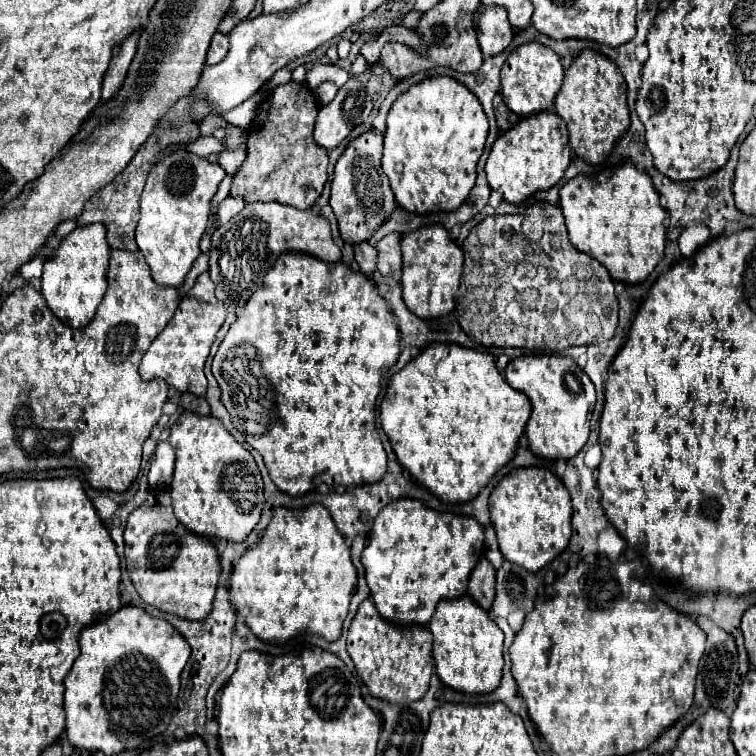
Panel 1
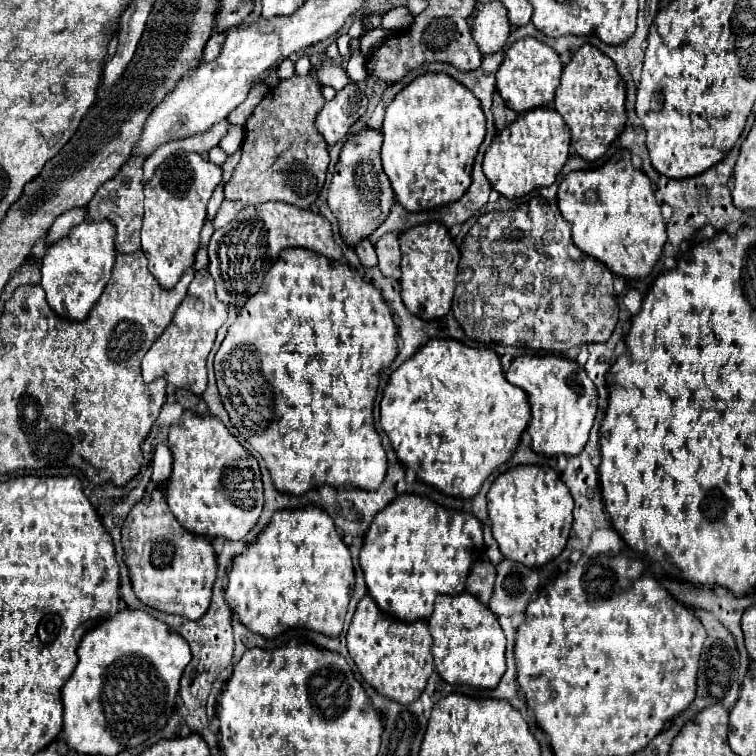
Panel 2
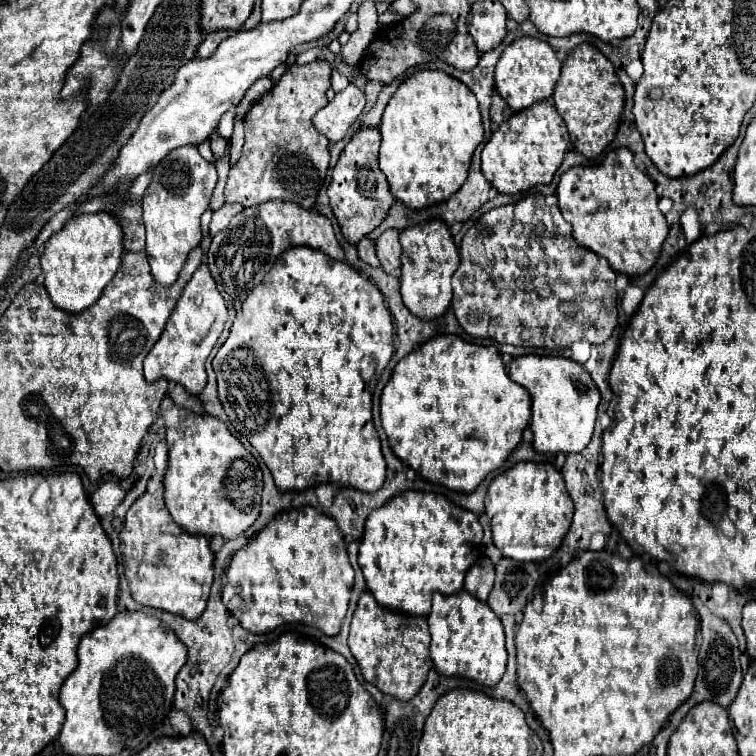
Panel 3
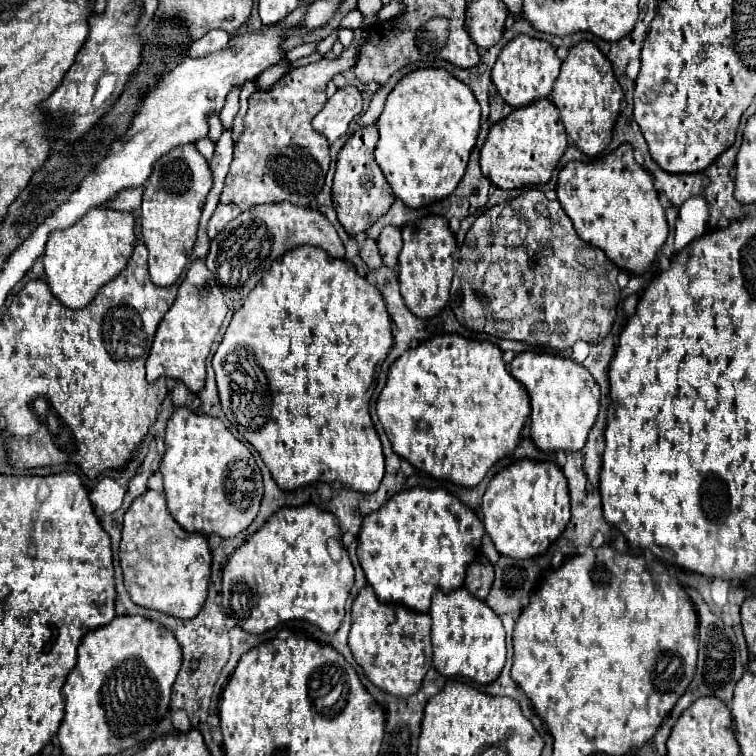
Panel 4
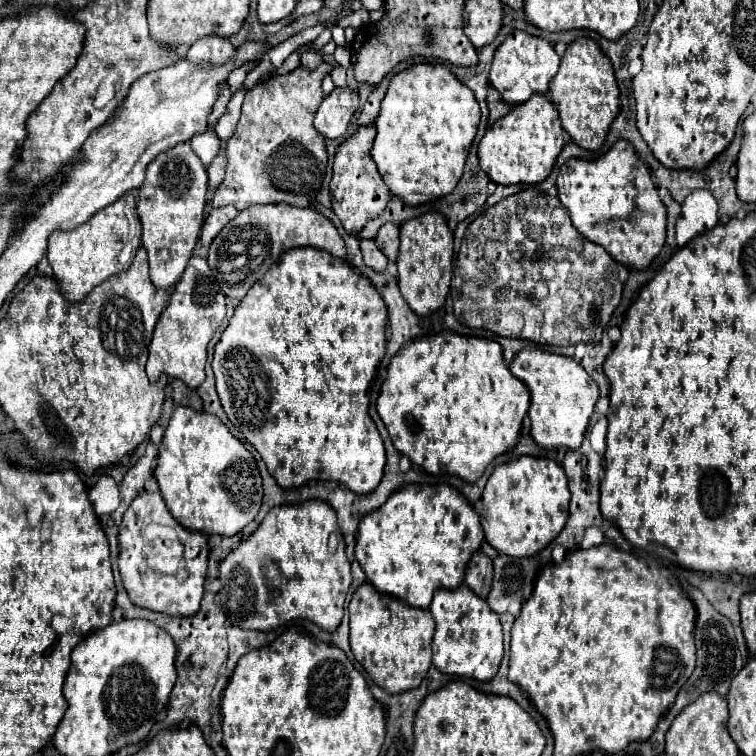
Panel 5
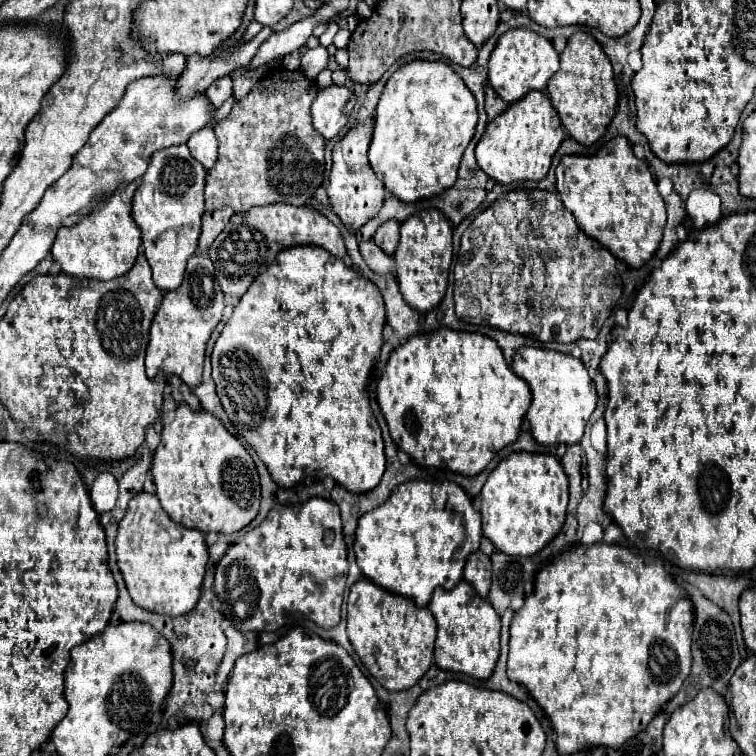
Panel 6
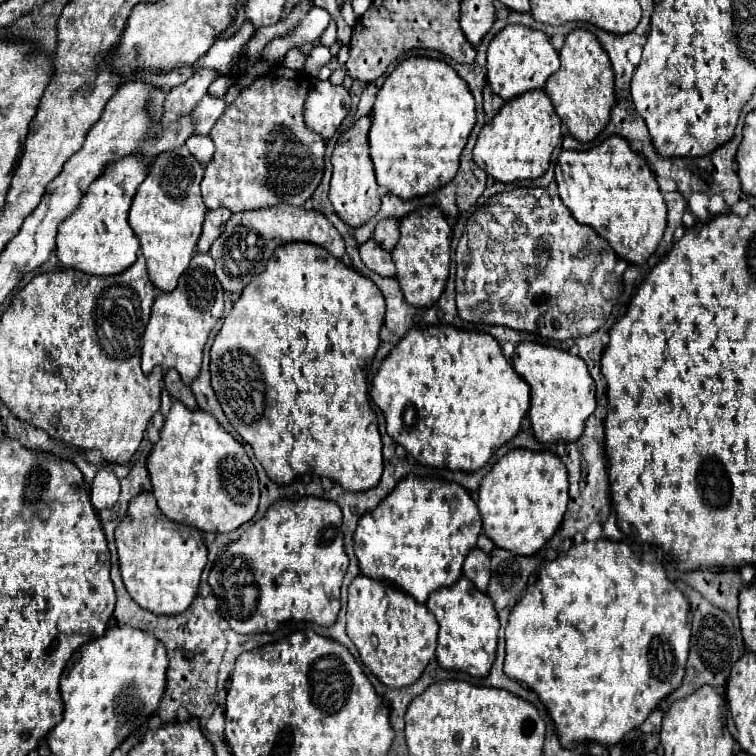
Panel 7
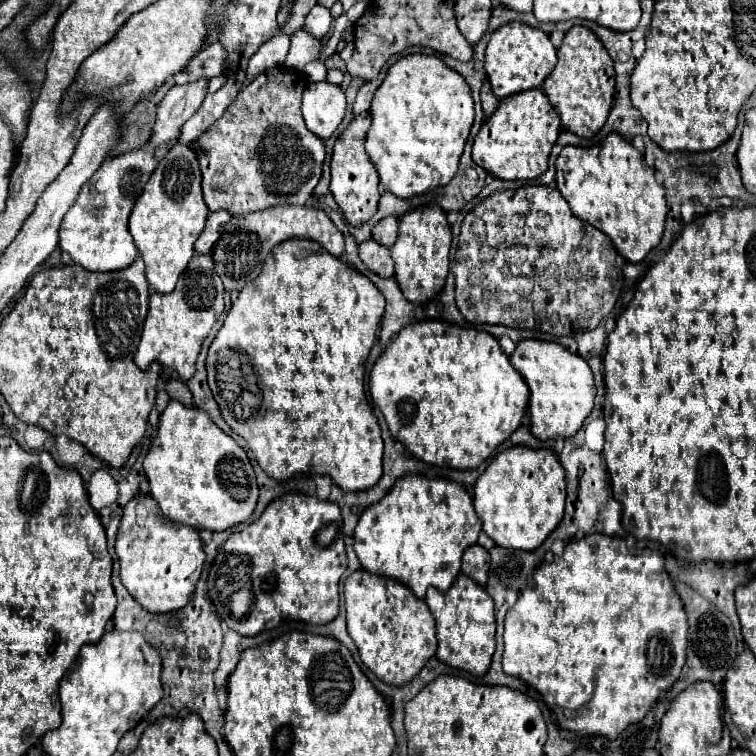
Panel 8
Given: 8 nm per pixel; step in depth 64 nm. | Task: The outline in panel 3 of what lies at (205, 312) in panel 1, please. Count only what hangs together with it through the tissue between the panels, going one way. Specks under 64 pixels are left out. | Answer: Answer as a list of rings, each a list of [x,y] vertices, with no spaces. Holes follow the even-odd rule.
[[[200,264],[198,270],[192,274],[190,282],[184,286],[184,292],[176,302],[176,308],[172,310],[172,316],[168,318],[164,332],[144,358],[144,378],[148,382],[168,378],[182,384],[190,394],[200,394],[206,386],[204,362],[212,346],[216,344],[226,320],[228,320],[226,300],[220,296],[210,274],[210,268],[206,264]]]

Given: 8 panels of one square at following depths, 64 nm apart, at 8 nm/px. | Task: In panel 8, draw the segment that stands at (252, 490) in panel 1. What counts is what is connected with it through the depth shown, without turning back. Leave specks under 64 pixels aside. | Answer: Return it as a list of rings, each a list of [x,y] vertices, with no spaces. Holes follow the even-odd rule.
[[[170,400],[160,414],[158,432],[144,458],[150,494],[162,514],[192,528],[226,530],[250,518],[258,500],[256,476],[246,452],[224,434],[204,410]]]

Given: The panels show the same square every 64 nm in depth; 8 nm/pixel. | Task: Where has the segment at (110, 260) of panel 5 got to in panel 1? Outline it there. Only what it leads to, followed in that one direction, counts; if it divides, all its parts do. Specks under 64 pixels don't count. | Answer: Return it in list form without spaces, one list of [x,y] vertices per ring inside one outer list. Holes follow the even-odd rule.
[[[104,224],[78,226],[60,242],[56,254],[44,262],[42,294],[50,310],[54,310],[54,314],[64,324],[72,328],[80,328],[92,320],[106,292],[108,264],[110,264],[110,248],[108,248]]]

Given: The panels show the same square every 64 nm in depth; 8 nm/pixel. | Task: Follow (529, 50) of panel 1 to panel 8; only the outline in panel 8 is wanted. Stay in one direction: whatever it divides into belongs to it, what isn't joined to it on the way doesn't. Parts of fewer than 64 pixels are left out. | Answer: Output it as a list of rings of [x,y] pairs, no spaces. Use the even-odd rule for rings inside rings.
[[[508,22],[492,32],[486,48],[484,68],[492,84],[492,92],[498,98],[506,98],[516,92],[540,86],[544,78],[552,72],[554,64],[556,64],[556,48],[552,46],[548,34],[522,22]]]

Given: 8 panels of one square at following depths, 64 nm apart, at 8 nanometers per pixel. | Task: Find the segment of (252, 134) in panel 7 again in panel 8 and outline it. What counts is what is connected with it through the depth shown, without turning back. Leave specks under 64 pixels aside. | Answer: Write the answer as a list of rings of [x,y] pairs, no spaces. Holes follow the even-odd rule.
[[[286,66],[264,70],[244,86],[226,112],[196,138],[194,152],[202,168],[202,192],[210,212],[228,210],[232,216],[240,216],[280,204],[306,204],[322,176],[322,162],[326,156],[324,142],[308,132],[300,112],[300,100],[306,86],[308,78],[302,72],[292,72]]]

